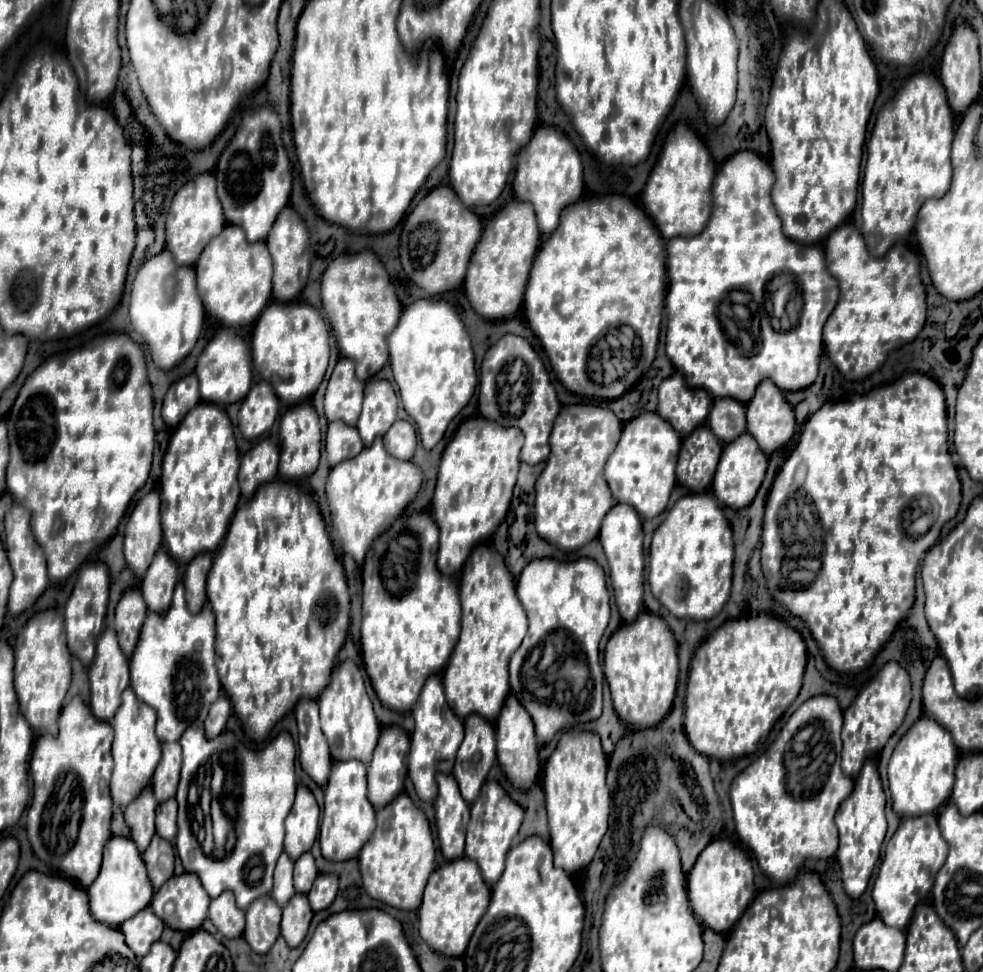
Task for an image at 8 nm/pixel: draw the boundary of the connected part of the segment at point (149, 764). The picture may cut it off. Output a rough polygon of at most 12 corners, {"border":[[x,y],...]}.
{"border":[[132,688],[110,720],[112,798],[124,808],[160,760],[156,712]]}

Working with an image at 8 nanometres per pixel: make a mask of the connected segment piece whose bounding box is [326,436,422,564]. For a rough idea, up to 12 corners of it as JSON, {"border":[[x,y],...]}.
{"border":[[380,436],[334,466],[332,540],[362,564],[422,472]]}

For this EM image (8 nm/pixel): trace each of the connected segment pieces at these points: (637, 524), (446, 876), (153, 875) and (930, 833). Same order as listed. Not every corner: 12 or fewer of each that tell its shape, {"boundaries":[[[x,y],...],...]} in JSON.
{"boundaries":[[[616,504],[600,528],[624,622],[642,610],[642,518]],[[456,858],[428,878],[420,936],[462,956],[488,910],[474,860]],[[154,834],[144,850],[152,886],[158,890],[174,872],[174,848]],[[936,814],[904,818],[872,890],[906,930],[948,856]]]}

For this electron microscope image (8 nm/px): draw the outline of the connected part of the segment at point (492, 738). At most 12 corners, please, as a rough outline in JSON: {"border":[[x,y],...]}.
{"border":[[476,714],[452,774],[472,804],[496,760],[496,730]]}

